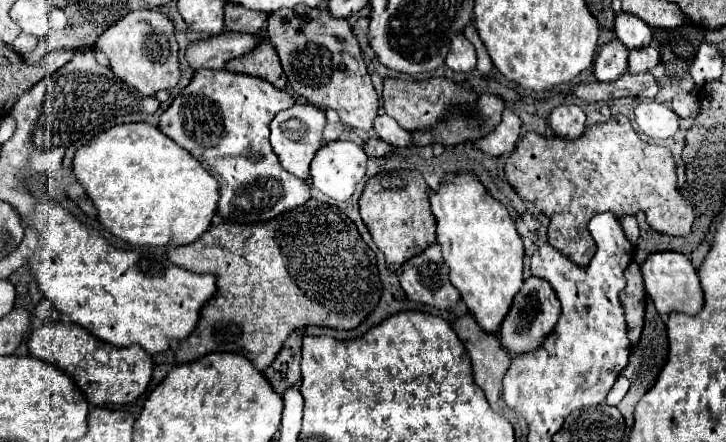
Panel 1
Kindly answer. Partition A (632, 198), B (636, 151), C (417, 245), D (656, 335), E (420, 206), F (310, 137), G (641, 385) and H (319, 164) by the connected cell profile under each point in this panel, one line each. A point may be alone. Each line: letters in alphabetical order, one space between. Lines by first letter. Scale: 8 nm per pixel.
A B
C E
D G
F
H

